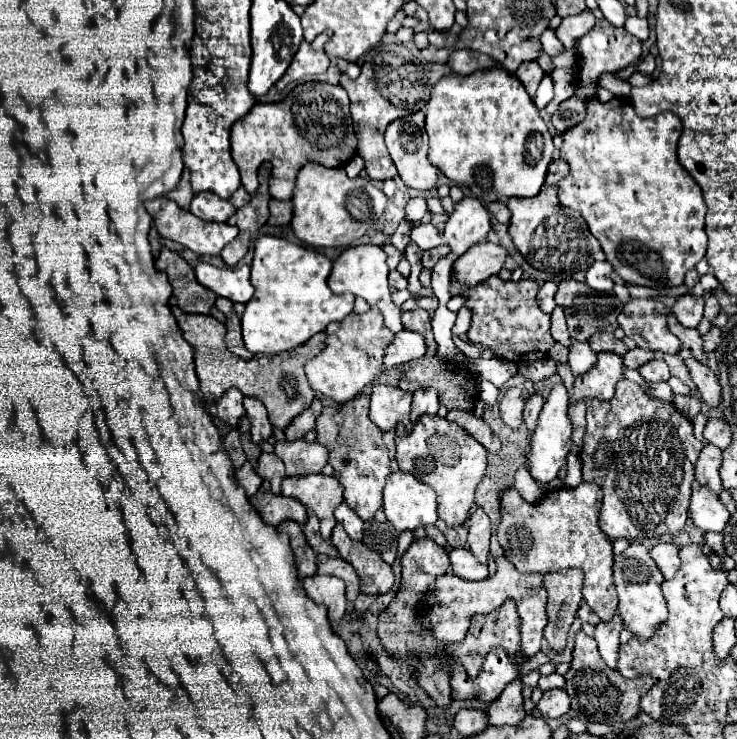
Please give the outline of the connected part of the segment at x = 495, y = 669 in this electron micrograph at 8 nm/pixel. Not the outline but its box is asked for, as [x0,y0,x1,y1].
[451,649,519,703]

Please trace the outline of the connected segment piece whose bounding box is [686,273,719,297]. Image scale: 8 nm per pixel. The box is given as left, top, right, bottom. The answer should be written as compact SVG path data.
M707 273L702 276L702 280L693 289L687 289L686 287L686 294L691 293L696 297L701 297L705 291L713 292L718 285L719 283L713 274Z

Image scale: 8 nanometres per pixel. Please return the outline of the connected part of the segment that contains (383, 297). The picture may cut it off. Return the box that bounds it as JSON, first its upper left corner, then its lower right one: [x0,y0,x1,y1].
[329,245,403,333]

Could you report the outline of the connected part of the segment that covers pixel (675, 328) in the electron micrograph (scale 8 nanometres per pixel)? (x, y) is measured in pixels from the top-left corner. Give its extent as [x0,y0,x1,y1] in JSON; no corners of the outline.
[669,315,705,363]

